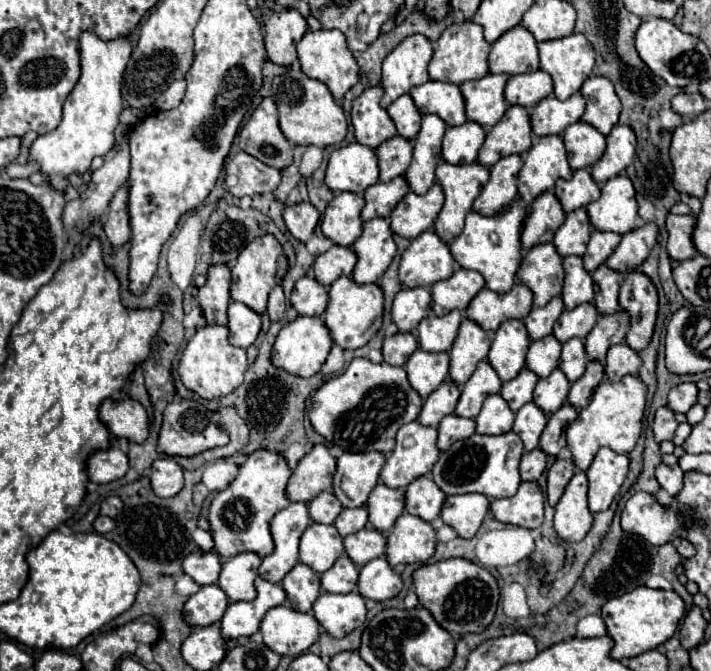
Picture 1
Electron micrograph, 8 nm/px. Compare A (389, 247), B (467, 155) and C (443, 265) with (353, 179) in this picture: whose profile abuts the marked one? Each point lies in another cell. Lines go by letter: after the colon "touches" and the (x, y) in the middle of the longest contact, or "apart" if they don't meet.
A: apart
B: apart
C: apart

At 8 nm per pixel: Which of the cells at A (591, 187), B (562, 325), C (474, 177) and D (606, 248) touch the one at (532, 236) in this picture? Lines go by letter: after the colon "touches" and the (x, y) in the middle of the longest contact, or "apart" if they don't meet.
A: touches (559, 202)
B: apart
C: apart
D: apart

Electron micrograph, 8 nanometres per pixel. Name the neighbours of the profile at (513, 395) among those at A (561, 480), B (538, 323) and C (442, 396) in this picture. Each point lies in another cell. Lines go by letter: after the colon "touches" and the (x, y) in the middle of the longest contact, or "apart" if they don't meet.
A: apart
B: apart
C: apart

